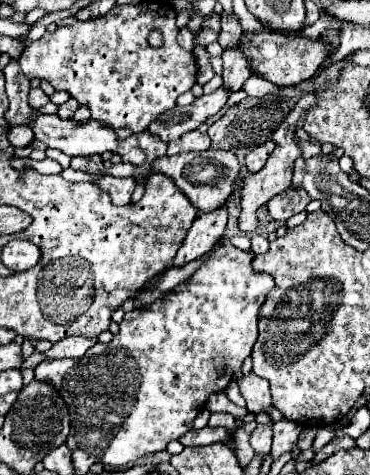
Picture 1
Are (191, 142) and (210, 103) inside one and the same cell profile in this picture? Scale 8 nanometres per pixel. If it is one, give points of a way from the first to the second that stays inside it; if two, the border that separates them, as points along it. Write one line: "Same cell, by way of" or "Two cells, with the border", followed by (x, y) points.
Two cells, with the border (168, 143), (173, 142), (174, 140), (178, 140), (180, 136), (183, 136), (188, 132), (193, 132), (197, 129)

